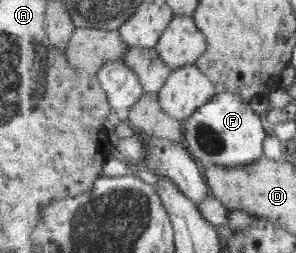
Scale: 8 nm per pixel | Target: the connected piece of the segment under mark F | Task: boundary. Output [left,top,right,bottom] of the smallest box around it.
[183,92,268,166]

